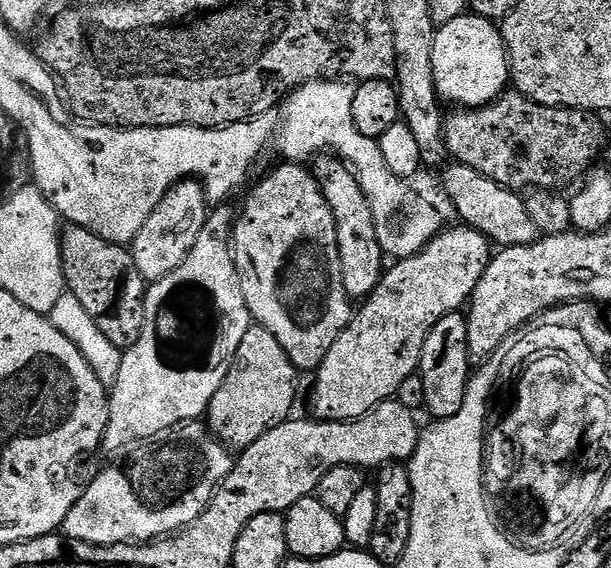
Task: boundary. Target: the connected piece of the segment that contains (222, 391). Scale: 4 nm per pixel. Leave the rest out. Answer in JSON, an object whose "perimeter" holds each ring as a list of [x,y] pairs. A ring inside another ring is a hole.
{"perimeter":[[[252,324],[251,329],[245,331],[245,339],[241,339],[241,347],[237,347],[235,361],[207,408],[205,421],[212,434],[232,450],[242,451],[261,439],[265,431],[273,431],[273,427],[292,416],[295,376],[295,364],[285,355],[281,343],[277,343],[265,327]]]}

